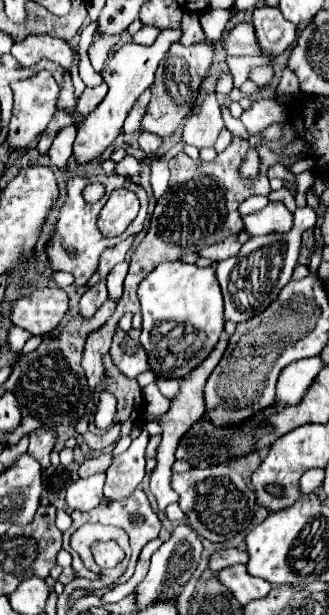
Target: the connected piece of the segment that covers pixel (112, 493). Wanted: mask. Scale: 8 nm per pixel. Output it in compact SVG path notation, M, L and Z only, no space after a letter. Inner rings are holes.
M140 422L140 436L130 444L130 448L116 456L112 466L106 470L104 496L112 500L128 498L144 478L144 450L148 444L148 434L144 430L146 422Z

